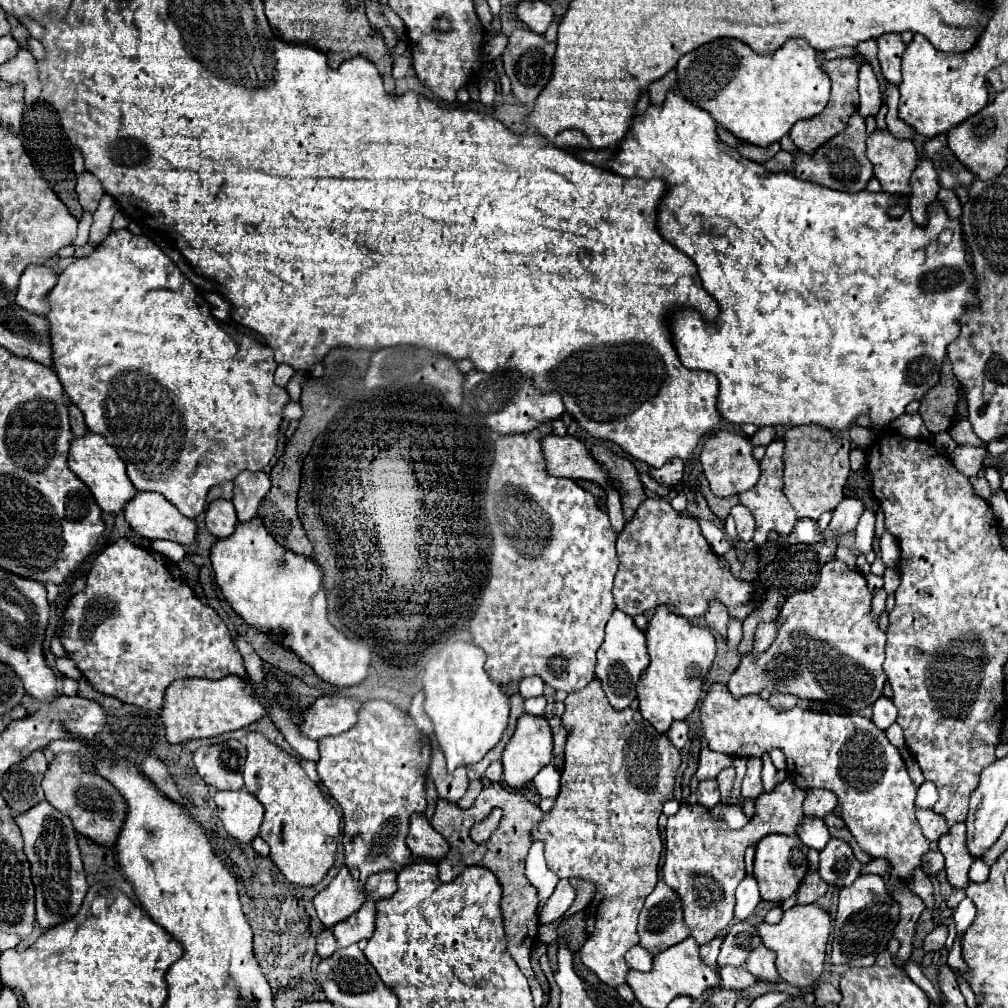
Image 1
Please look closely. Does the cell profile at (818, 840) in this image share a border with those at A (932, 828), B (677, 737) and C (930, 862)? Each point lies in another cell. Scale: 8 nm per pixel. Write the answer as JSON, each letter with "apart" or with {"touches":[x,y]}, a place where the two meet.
{"A":"apart","B":"apart","C":"apart"}

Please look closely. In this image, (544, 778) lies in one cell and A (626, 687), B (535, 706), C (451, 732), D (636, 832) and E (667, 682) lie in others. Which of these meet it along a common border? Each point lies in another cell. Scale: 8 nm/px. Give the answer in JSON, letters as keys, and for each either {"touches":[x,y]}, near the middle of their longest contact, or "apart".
{"A":"apart","B":"apart","C":"apart","D":{"touches":[560,782]},"E":"apart"}

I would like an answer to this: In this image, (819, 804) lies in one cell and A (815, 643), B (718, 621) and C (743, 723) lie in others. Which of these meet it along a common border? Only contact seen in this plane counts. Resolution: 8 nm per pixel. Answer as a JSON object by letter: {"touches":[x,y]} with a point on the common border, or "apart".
{"A":"apart","B":"apart","C":{"touches":[828,790]}}

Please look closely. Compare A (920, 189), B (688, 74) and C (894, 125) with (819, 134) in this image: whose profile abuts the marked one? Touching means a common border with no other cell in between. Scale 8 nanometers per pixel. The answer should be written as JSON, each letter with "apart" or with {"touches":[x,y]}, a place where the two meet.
{"A":"apart","B":{"touches":[828,97]},"C":"apart"}

